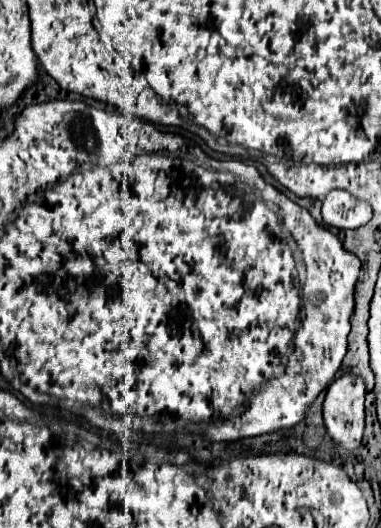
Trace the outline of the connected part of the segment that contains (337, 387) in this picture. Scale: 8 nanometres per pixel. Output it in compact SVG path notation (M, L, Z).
M357 374L335 378L323 402L323 418L329 436L343 448L355 450L365 428L365 380Z

